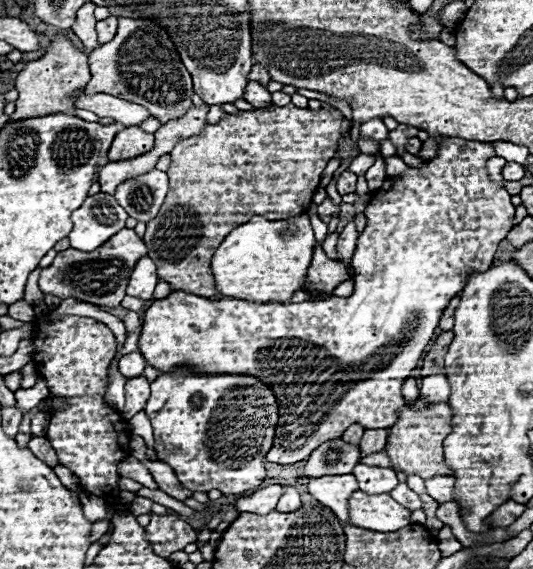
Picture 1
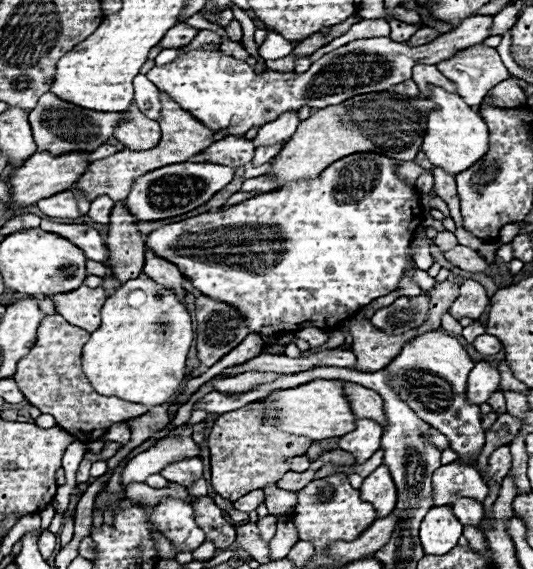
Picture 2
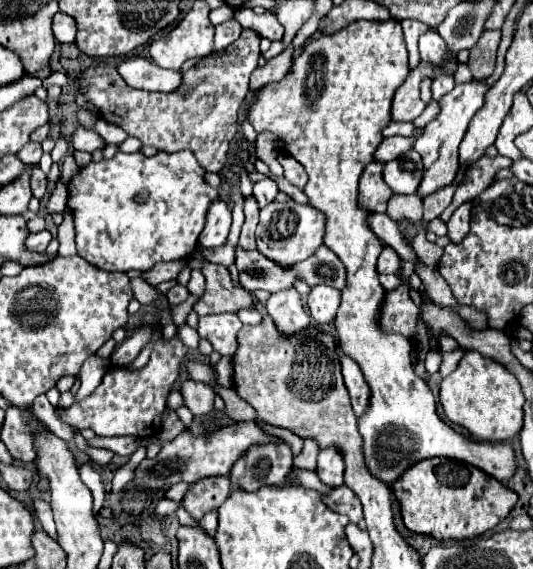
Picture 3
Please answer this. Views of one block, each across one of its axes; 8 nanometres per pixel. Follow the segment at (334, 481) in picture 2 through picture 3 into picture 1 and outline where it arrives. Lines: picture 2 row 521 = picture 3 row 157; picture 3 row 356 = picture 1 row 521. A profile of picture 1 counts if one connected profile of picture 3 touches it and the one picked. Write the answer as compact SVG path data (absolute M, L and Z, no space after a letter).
M356 490L348 500L350 506L350 524L374 532L396 532L410 524L410 510L400 506L390 494L364 494Z

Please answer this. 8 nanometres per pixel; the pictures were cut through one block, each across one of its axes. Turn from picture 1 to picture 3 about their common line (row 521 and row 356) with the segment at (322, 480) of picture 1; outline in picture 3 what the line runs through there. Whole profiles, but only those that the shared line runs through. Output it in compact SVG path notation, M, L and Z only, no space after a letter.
M340 354L340 362L342 362L344 382L346 382L346 388L348 388L350 398L352 398L354 414L360 416L360 414L366 410L370 390L368 390L368 386L366 386L366 380L364 380L362 370L358 370L358 364L356 364L352 358L348 358L346 354Z

